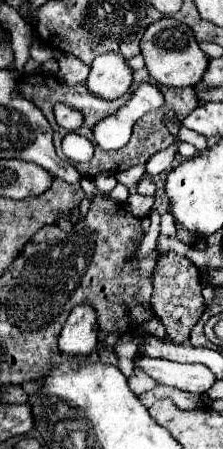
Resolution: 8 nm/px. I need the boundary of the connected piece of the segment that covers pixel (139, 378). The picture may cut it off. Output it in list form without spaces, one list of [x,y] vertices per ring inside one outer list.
[[[135,369],[135,375],[129,379],[129,387],[131,387],[133,393],[141,395],[141,393],[157,387],[157,383],[155,381],[149,381],[149,377],[145,377],[145,373],[141,373],[139,369]]]

